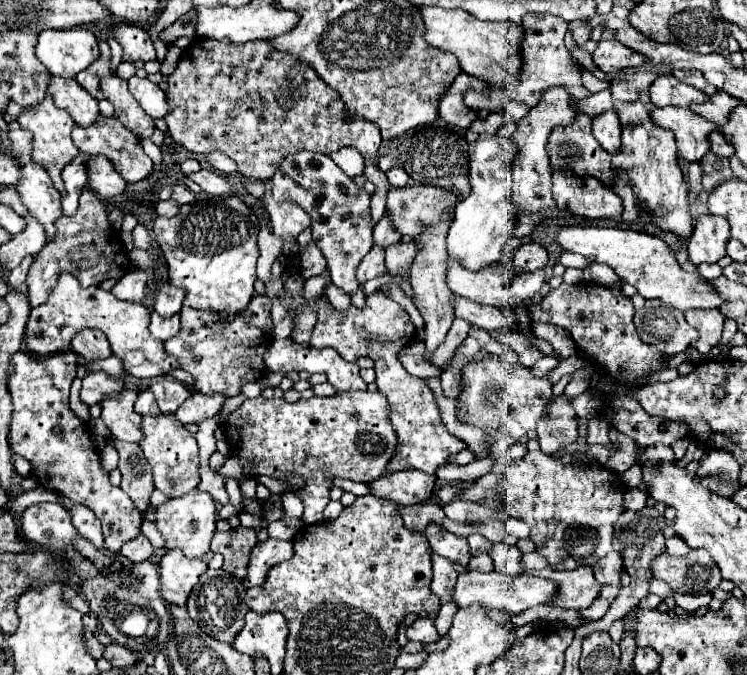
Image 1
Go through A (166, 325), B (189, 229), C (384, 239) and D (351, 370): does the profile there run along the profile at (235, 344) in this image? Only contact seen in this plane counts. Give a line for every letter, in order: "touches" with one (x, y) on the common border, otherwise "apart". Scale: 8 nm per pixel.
A: touches (179, 329)
B: touches (203, 309)
C: apart
D: touches (265, 353)

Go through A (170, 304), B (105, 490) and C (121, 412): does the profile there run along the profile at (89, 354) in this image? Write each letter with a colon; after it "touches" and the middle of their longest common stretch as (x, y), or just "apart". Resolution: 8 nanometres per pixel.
A: apart
B: touches (76, 353)
C: apart

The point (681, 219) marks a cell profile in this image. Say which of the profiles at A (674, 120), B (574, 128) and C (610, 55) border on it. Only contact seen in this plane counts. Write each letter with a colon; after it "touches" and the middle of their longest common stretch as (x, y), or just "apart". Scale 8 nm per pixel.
A: touches (669, 130)
B: touches (614, 169)
C: touches (617, 72)

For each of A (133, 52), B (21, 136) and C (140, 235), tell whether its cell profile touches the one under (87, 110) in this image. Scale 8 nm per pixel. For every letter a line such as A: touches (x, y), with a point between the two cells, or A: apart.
A: apart
B: apart
C: apart

